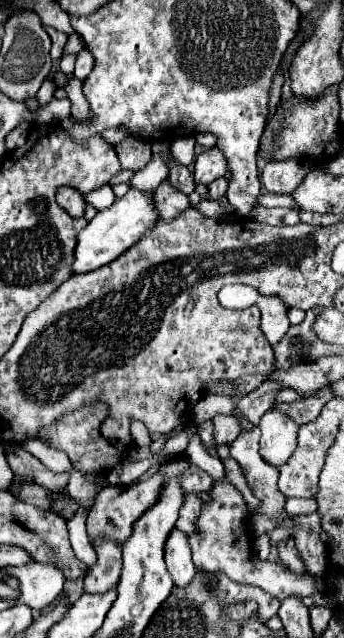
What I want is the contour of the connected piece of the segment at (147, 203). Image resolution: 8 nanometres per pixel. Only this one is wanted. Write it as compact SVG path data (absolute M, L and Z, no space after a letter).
M130 187L130 191L124 197L116 199L112 207L98 211L96 217L80 231L78 245L76 245L74 273L88 273L118 259L124 251L136 245L150 229L154 229L158 217L160 213L156 207L154 191L142 191L142 189Z

